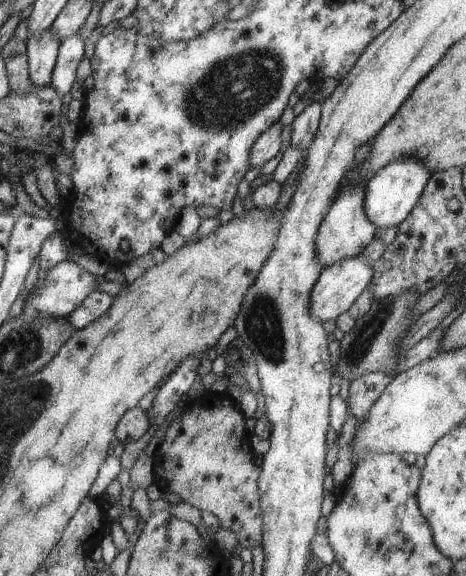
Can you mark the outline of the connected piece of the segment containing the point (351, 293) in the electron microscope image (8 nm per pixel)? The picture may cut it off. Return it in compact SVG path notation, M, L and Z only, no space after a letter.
M356 255L342 259L323 269L323 275L312 292L311 314L323 323L335 320L339 314L347 312L349 306L361 296L361 292L370 286L374 276L373 264L366 261L362 256Z

